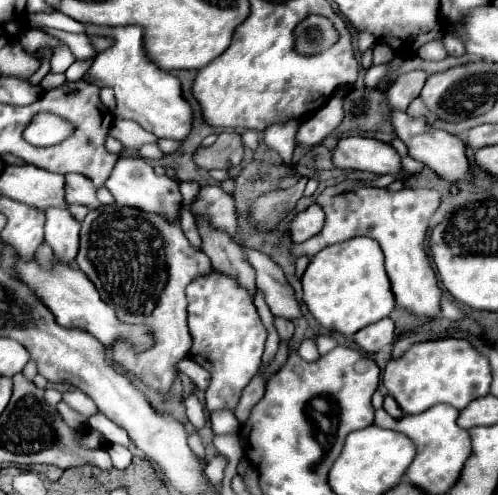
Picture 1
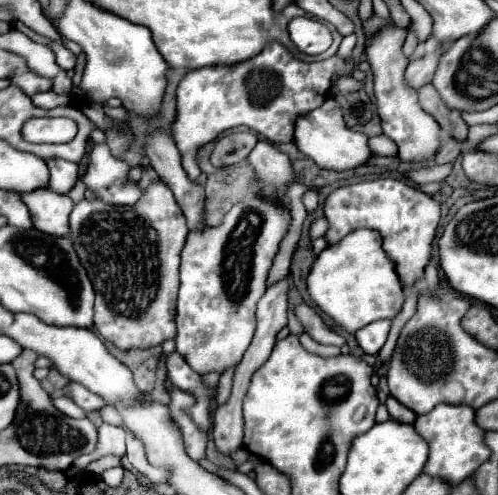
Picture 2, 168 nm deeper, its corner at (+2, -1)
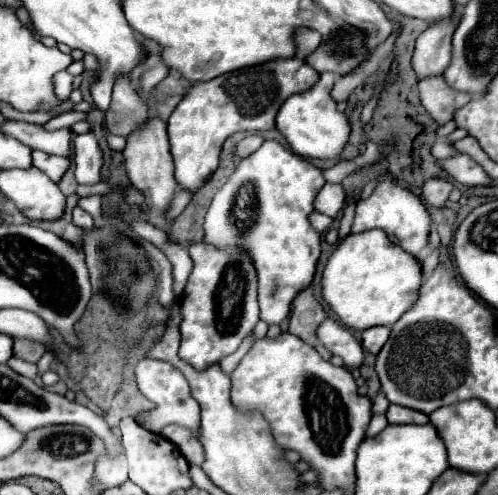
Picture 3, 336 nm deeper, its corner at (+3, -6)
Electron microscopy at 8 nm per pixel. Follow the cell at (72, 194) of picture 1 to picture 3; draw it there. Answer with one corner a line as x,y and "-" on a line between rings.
32,150
32,164
36,168
40,168
46,176
50,176
52,182
58,182
64,176
64,172
68,170
70,160
64,156
52,156
52,154
46,154
40,150

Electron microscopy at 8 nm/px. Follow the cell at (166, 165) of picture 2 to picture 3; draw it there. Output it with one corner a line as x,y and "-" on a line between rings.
116,76
112,104
106,112
110,134
118,134
126,138
134,128
146,122
146,118
148,118
148,108
144,100
134,92
130,78

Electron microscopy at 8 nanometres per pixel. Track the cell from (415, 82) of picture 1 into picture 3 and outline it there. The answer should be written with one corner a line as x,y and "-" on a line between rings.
456,4
456,12
452,12
450,20
436,20
436,24
428,24
428,28
418,36
412,68
420,80
432,74
442,74
444,68
448,68
452,60
452,32
458,22
460,6

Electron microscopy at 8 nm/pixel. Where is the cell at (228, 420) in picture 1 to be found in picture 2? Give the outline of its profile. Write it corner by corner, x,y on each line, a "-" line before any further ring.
227,369
227,371
221,375
219,385
217,385
217,387
219,387
219,389
217,389
217,397
215,397
217,407
221,407
221,405
227,403
229,395
231,395
231,379
233,379
233,369

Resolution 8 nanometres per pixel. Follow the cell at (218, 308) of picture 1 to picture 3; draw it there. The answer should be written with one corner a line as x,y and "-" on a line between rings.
204,242
190,246
194,270
188,278
186,290
180,298
182,304
182,344
180,358
190,362
194,368
204,370
224,356
232,354
242,338
254,330
258,322
258,300
256,300
256,270
248,254
240,248
216,250

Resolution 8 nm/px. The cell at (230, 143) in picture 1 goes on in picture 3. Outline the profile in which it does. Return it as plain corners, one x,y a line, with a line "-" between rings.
250,134
250,136
246,136
246,138
238,144
236,156
238,156
238,158
244,158
244,156
252,154
254,150
258,150
258,148
262,146
262,142
264,142
264,138
258,136
258,134

